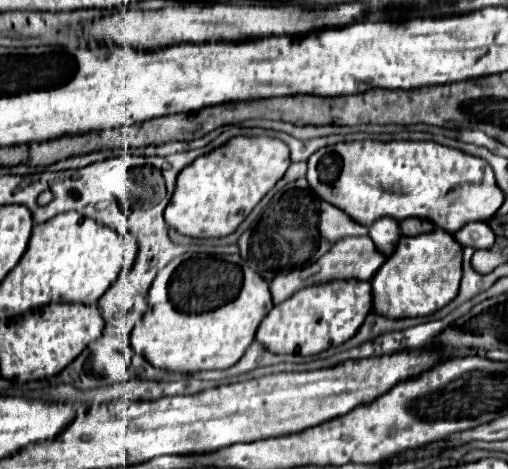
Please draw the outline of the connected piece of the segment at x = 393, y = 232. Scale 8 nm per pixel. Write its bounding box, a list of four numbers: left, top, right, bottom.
[369,218,399,256]

